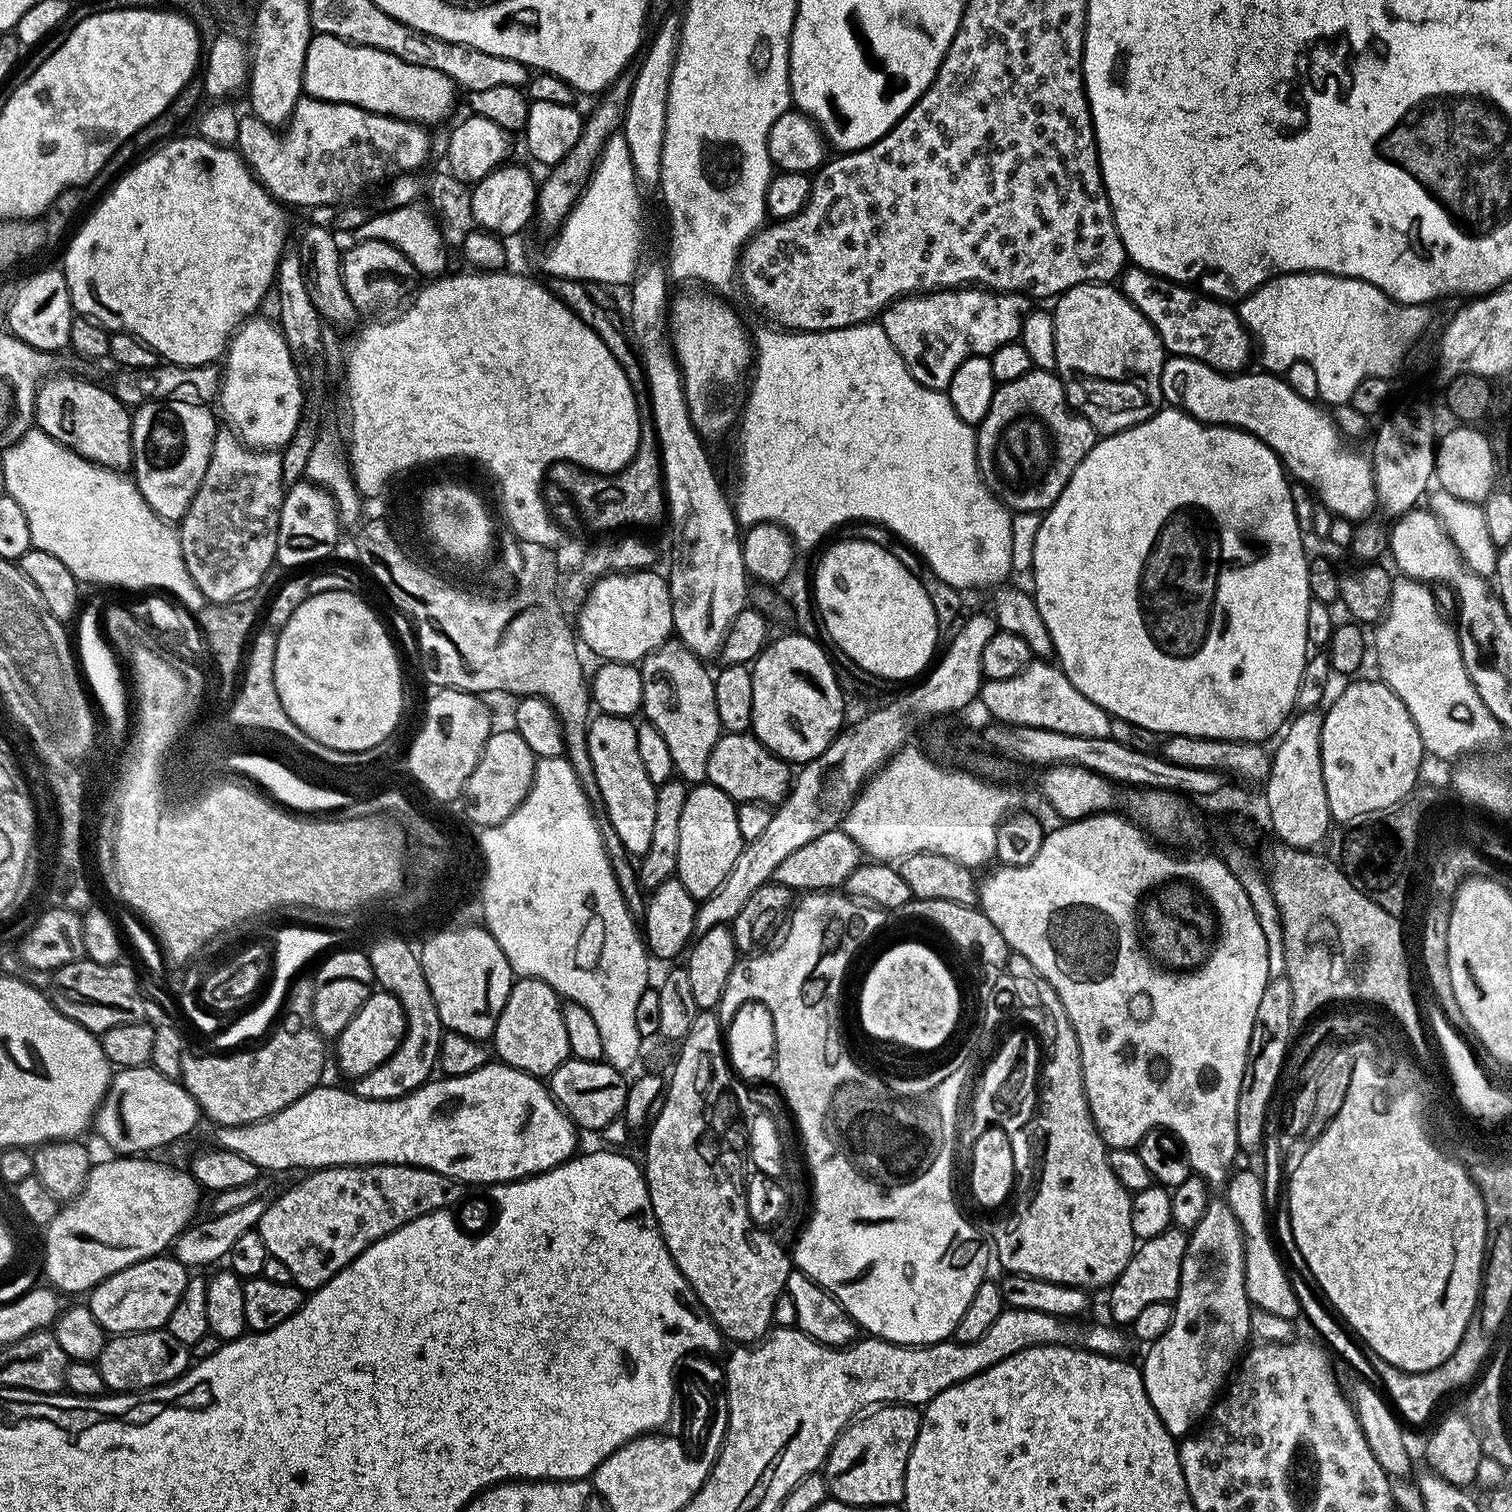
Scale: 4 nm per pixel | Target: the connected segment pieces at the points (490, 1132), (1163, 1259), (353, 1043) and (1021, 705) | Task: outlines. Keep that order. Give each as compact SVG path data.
M489 1062L474 1070L474 1074L465 1076L450 1076L447 1078L429 1079L427 1084L421 1088L416 1088L409 1096L403 1096L400 1100L367 1100L356 1095L355 1091L344 1088L324 1088L317 1086L312 1088L302 1098L298 1098L290 1106L286 1106L278 1114L267 1116L264 1120L259 1120L256 1124L243 1124L233 1128L217 1127L216 1148L224 1148L228 1152L238 1154L246 1162L254 1162L257 1170L264 1168L268 1172L288 1172L291 1168L304 1168L303 1170L319 1170L322 1168L335 1168L337 1166L359 1166L362 1164L413 1164L415 1168L425 1168L434 1170L443 1176L449 1176L451 1180L459 1180L465 1186L471 1184L488 1184L495 1186L498 1184L511 1184L513 1180L525 1180L527 1176L536 1176L540 1172L548 1172L551 1168L556 1168L560 1164L572 1159L576 1148L576 1135L578 1129L572 1120L560 1108L560 1105L552 1099L552 1093L537 1077L526 1074L522 1070L512 1068L509 1064L499 1062Z
M1175 1226L1149 1240L1141 1240L1132 1253L1130 1262L1126 1262L1126 1270L1118 1274L1118 1278L1107 1289L1108 1312L1111 1319L1120 1326L1131 1326L1134 1318L1153 1302L1175 1301L1182 1278L1182 1258L1186 1254L1189 1233Z
M373 991L372 997L362 1006L362 1010L358 1010L354 1018L350 1018L350 1026L346 1026L346 1030L342 1030L342 1034L335 1037L336 1064L349 1078L365 1076L370 1074L370 1070L382 1066L382 1062L386 1062L386 1058L390 1058L390 1054L398 1050L402 1042L406 1015L404 1016L404 1008L400 1005L399 998L388 992L391 991Z
M1033 660L1012 678L987 679L980 686L978 700L999 723L1088 738L1108 738L1113 733L1113 721L1108 713L1086 698L1057 665L1046 660Z

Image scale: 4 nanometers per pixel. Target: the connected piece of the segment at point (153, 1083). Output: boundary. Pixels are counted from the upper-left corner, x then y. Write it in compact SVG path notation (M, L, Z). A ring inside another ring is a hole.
M151 1066L121 1068L113 1075L104 1100L96 1109L94 1132L96 1128L97 1134L116 1151L113 1153L152 1154L155 1148L160 1148L163 1144L172 1144L175 1140L182 1139L187 1132L194 1131L199 1120L202 1120L200 1108L179 1080L166 1078Z

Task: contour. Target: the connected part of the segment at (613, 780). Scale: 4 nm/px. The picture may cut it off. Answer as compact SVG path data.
M597 715L588 725L588 749L590 762L594 766L596 792L604 803L604 812L620 839L620 844L636 858L643 856L650 846L650 834L654 834L654 806L656 805L657 785L653 784L650 774L646 774L646 766L642 766L642 758L638 758L637 725L626 716Z

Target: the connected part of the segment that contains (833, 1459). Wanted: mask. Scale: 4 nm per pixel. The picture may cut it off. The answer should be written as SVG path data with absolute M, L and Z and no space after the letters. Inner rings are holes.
M895 1403L864 1415L853 1419L833 1442L822 1465L824 1481L828 1483L831 1499L842 1504L899 1505L904 1498L906 1462L920 1433L921 1413L915 1407Z

